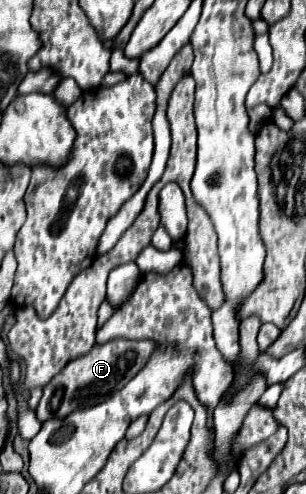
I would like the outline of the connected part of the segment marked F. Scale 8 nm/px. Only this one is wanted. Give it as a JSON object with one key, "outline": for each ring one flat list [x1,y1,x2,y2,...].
{"outline":[[115,338,105,344,95,344,87,354,71,360,61,374,57,374,45,388,43,388,43,398,39,400,39,406,35,410,37,420,45,422,53,416,65,418,67,414,79,410,79,408,89,408,105,398,113,396,117,390,121,390,149,360,153,354,155,344,149,340,127,340,127,338]]}

